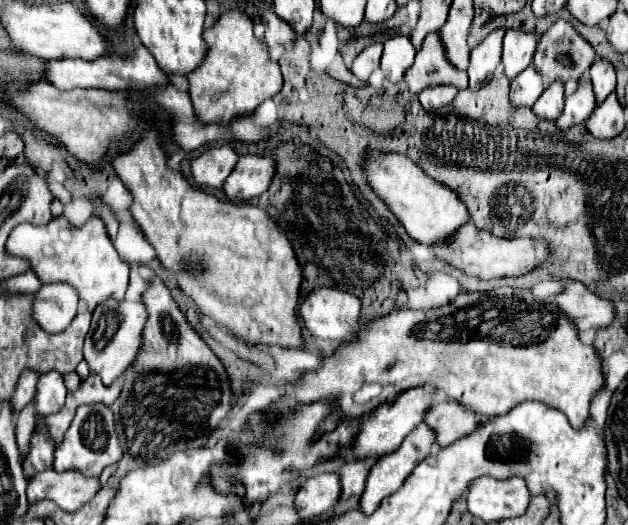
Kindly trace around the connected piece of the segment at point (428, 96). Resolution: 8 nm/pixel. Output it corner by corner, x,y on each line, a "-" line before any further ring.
433,85
419,93
419,101
427,111
435,111
435,109
451,103
455,95
457,95
457,87
453,87
453,85

